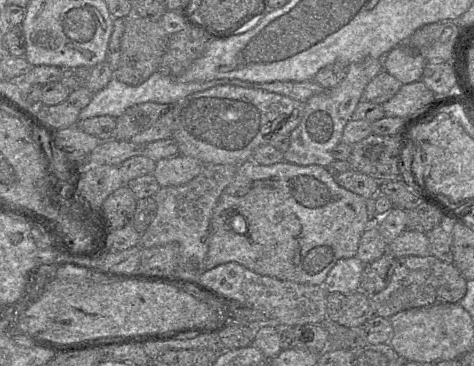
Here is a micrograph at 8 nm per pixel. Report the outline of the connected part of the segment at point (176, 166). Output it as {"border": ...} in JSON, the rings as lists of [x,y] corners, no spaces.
{"border":[[[177,154],[157,161],[153,175],[160,187],[180,186],[195,178],[202,168],[197,159]]]}

